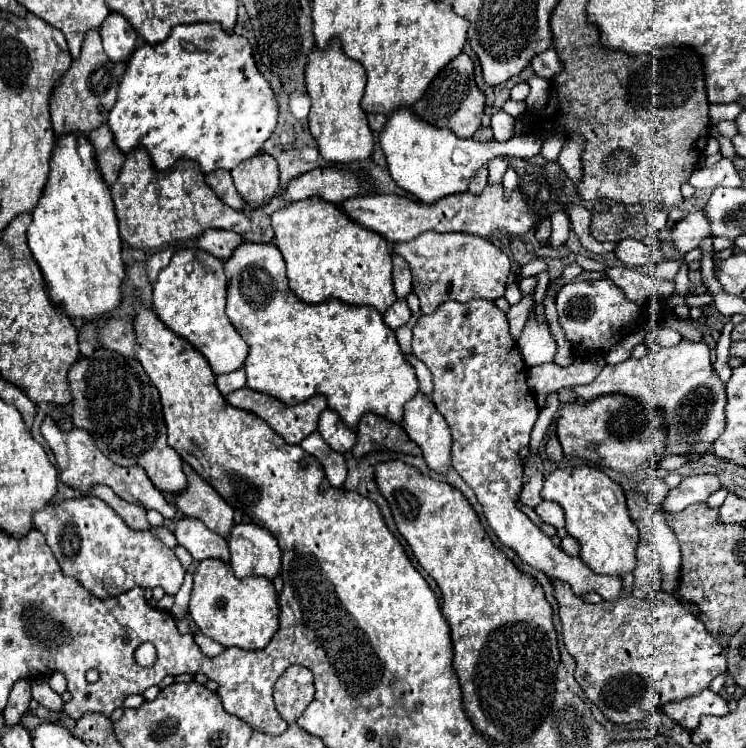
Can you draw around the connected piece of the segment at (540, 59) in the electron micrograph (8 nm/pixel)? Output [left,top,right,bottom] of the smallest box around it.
[530,47,562,81]

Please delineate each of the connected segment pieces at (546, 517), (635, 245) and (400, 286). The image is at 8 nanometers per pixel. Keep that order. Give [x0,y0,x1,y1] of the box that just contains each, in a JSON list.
[[536,501,564,529],[616,239,666,267],[392,255,412,299]]

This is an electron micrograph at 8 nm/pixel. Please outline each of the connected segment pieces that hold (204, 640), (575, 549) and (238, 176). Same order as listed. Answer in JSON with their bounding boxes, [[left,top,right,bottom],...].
[[194,631,224,657],[560,535,580,557],[230,153,280,211]]

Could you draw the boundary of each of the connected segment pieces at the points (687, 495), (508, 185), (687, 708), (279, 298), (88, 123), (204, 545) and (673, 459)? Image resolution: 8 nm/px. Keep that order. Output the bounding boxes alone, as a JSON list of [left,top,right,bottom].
[[666,475,720,511],[503,167,518,197],[662,689,730,731],[224,241,418,427],[50,29,118,135],[174,517,230,563],[654,455,690,471]]

